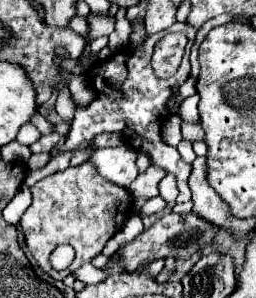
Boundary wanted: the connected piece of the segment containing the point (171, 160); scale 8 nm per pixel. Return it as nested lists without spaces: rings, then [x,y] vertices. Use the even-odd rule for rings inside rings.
[[[175,23],[172,30],[162,31],[159,35],[147,37],[143,49],[137,51],[137,53],[129,53],[129,55],[127,53],[115,53],[107,61],[97,61],[93,65],[89,75],[93,77],[97,99],[87,109],[75,111],[75,119],[71,121],[71,129],[69,129],[65,147],[71,151],[81,141],[89,141],[103,131],[121,133],[129,147],[133,147],[135,151],[143,151],[155,165],[163,167],[167,173],[173,173],[177,177],[179,195],[177,195],[175,201],[185,203],[185,201],[191,201],[191,191],[189,191],[189,185],[187,185],[187,179],[191,175],[191,165],[181,159],[181,155],[177,153],[175,147],[169,147],[161,141],[161,125],[169,117],[167,101],[183,85],[183,79],[189,77],[189,69],[177,69],[177,73],[173,77],[159,79],[159,77],[155,77],[155,73],[151,69],[151,55],[153,55],[155,43],[166,33],[181,32],[187,35],[187,39],[195,39],[197,29],[193,29],[187,23]]]

